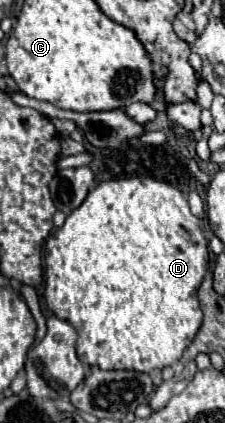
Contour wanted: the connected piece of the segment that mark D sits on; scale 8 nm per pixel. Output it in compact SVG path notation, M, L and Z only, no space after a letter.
M126 177L126 179L110 179L110 181L98 183L88 193L84 203L66 217L64 225L60 229L56 229L56 233L52 231L50 239L46 241L45 250L44 298L46 305L48 309L54 311L54 315L58 319L66 319L78 331L76 351L78 351L78 359L84 365L98 365L100 369L134 369L134 371L150 373L152 369L162 369L162 367L174 365L182 357L184 349L192 343L194 335L198 333L200 323L202 323L202 311L200 311L200 305L196 299L196 291L198 291L198 287L204 279L204 273L208 269L208 243L200 229L200 219L190 213L184 193L180 189L172 187L170 183L158 181L152 177Z

